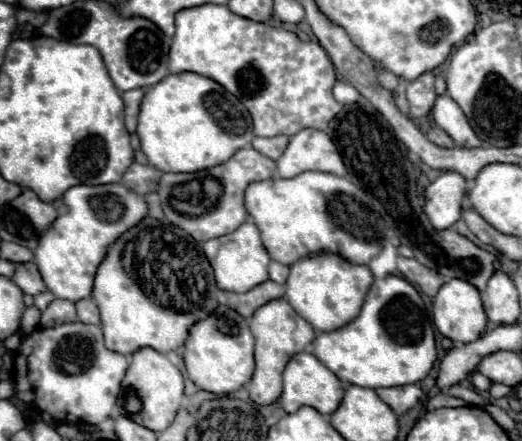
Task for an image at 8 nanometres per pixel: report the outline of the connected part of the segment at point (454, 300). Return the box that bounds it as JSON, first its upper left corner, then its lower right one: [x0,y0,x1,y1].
[433,280,487,342]

